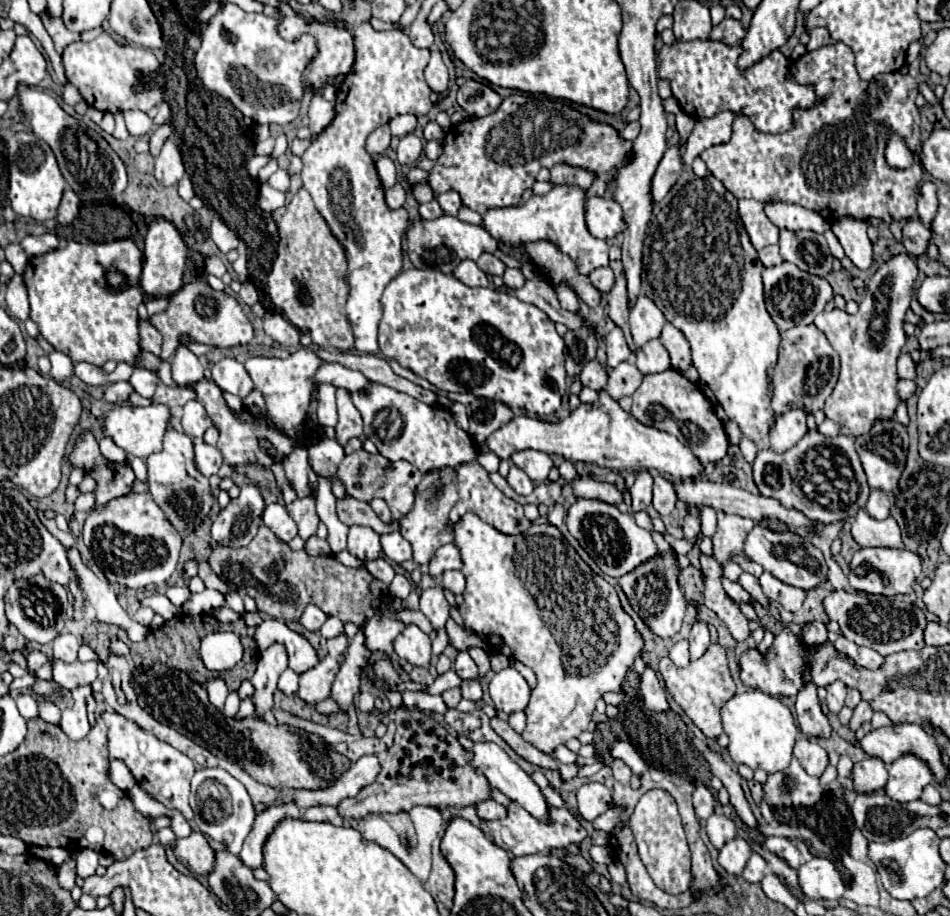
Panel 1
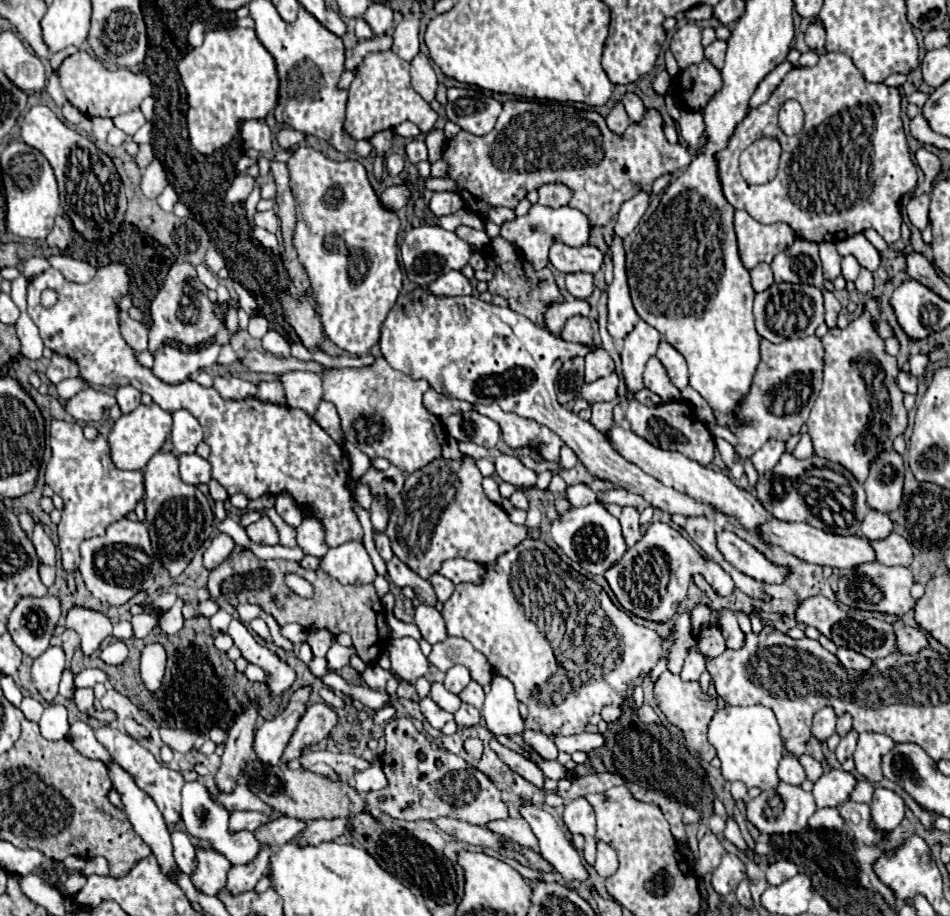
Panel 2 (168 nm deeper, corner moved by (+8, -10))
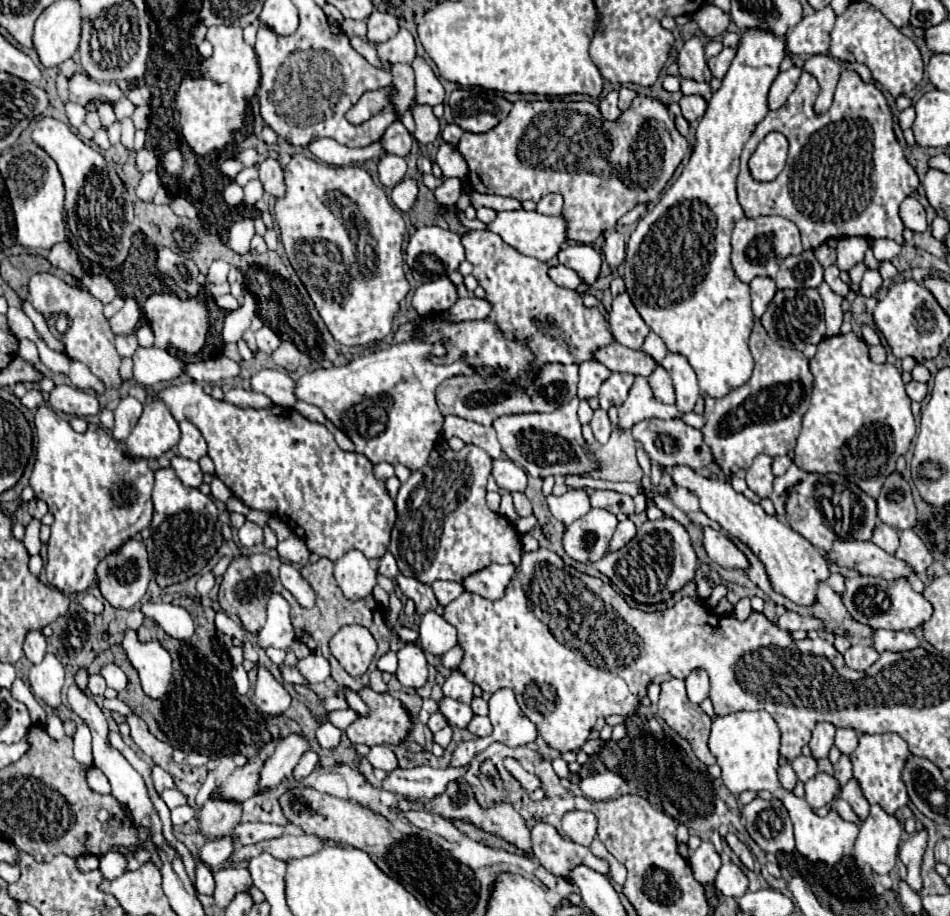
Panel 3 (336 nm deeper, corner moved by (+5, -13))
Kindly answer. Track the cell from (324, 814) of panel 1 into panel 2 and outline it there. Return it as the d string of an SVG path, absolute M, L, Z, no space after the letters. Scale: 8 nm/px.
M276 816L270 824L264 824L256 832L256 838L260 842L268 842L272 846L282 846L286 842L292 842L296 836L300 836L300 832L304 832L306 826L308 826L306 820L296 820L296 818L288 818L288 816Z

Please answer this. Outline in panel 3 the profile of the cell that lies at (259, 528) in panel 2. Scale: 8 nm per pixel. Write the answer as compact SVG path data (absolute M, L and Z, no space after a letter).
M245 521L245 525L239 529L239 541L245 547L253 547L257 543L263 543L263 529L251 521Z

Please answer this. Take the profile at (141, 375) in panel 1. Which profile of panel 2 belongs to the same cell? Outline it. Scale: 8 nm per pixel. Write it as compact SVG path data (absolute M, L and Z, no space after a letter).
M120 386L116 390L116 400L118 400L122 414L130 414L132 410L136 410L140 404L140 396L142 396L140 390L136 390L132 386Z

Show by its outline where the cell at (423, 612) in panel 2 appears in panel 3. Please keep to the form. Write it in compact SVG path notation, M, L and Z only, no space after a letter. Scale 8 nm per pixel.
M429 611L421 617L419 639L423 651L433 655L443 655L457 645L457 629L435 611Z

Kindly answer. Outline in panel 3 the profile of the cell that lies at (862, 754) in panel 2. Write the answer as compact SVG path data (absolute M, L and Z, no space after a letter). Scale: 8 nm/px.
M895 733L883 735L861 735L857 749L849 755L853 765L853 777L859 781L859 787L871 805L881 805L883 811L893 815L897 809L909 803L907 787L901 779L903 763L907 763L911 751L907 743Z

